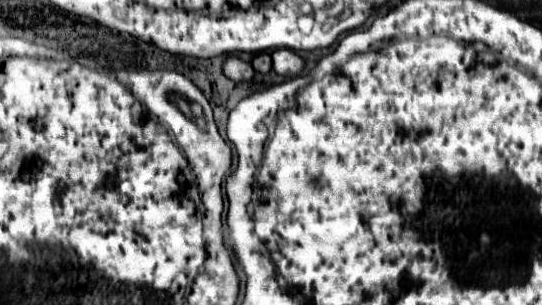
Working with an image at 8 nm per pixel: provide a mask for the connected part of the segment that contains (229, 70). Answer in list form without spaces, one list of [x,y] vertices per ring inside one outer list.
[[[229,58],[223,64],[223,72],[227,78],[235,80],[235,82],[251,82],[255,76],[255,70],[249,62],[241,60],[241,58]]]

